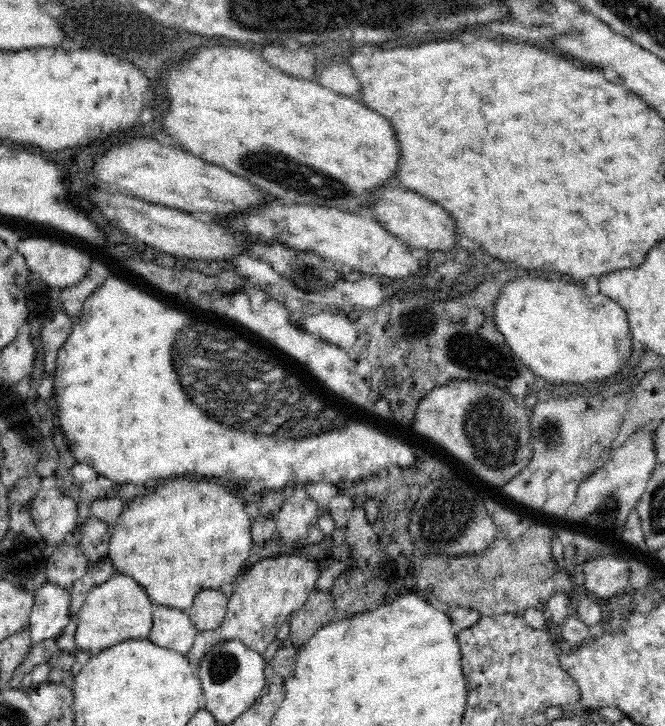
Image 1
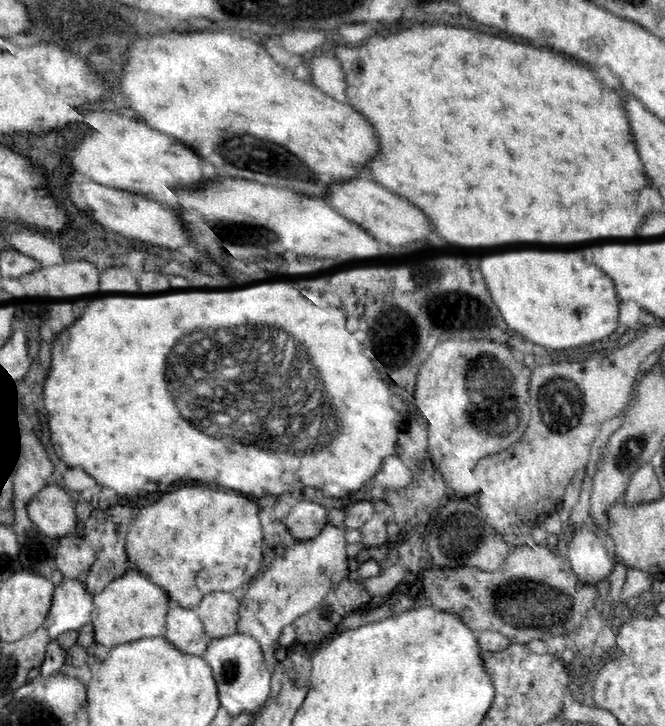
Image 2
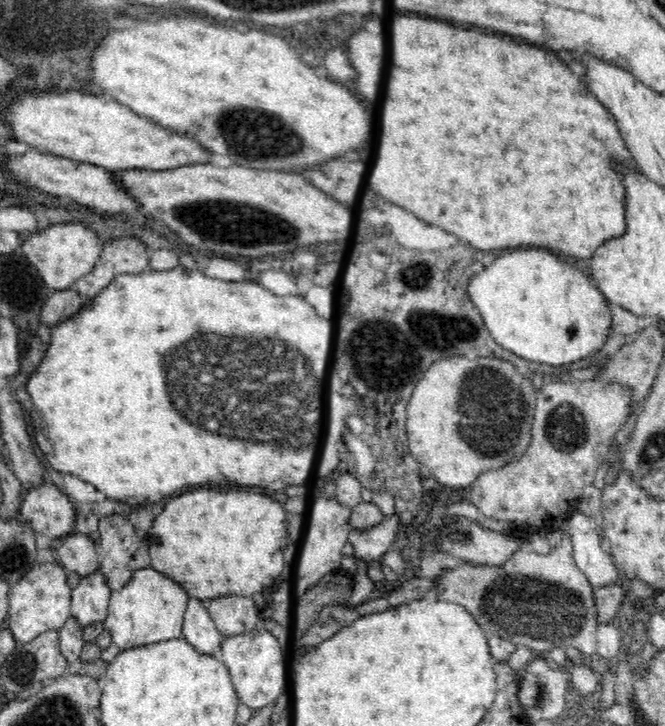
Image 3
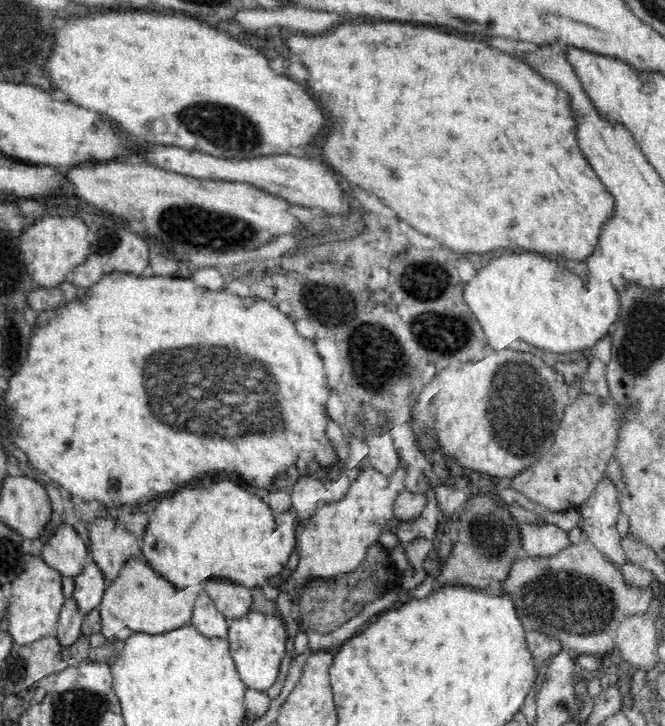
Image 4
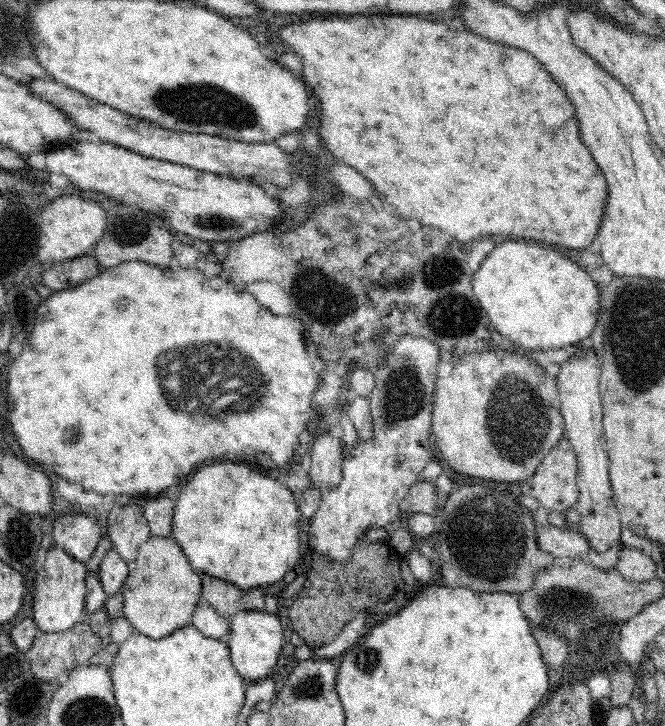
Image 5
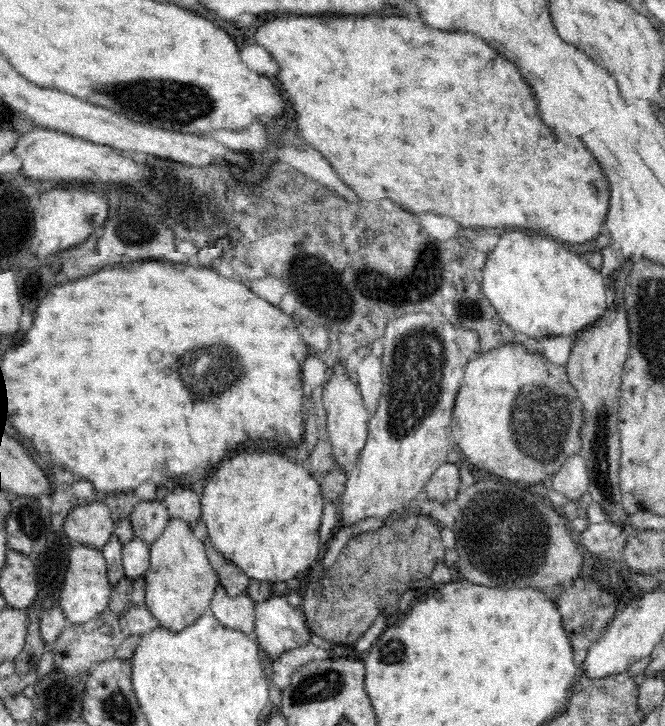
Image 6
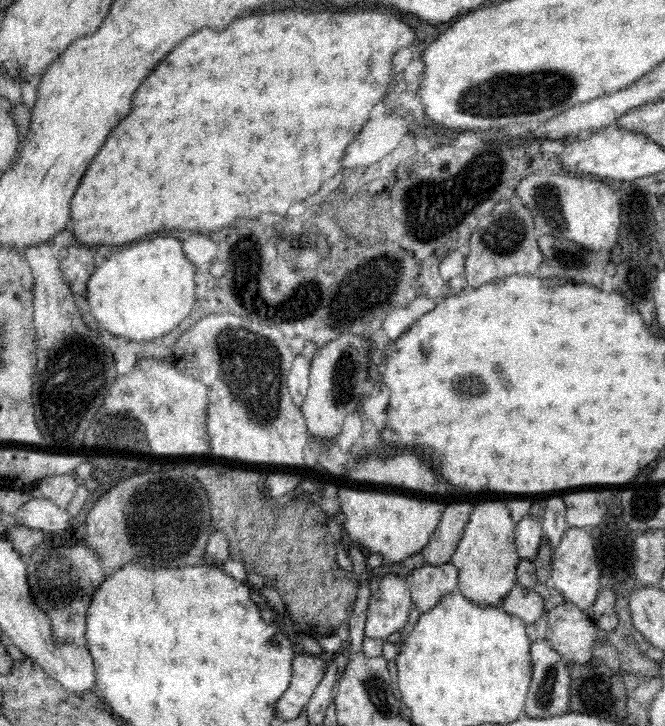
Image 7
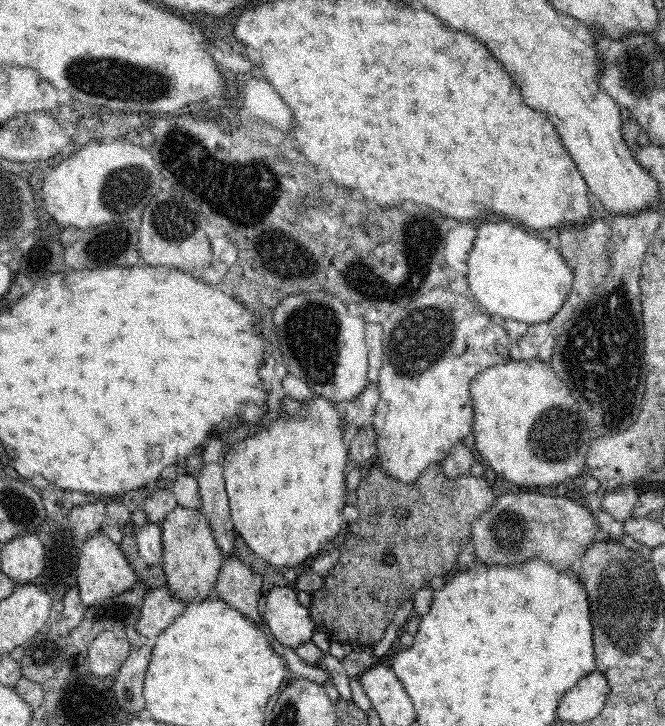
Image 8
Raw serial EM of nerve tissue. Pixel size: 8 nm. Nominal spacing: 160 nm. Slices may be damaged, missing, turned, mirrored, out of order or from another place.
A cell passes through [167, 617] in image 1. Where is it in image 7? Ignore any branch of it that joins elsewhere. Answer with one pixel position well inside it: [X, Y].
[428, 585]

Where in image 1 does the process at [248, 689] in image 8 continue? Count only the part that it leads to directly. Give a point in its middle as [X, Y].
[132, 703]

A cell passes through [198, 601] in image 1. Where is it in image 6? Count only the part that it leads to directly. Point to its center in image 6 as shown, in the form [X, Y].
[235, 580]

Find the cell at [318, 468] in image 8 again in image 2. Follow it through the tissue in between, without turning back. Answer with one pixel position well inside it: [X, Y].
[196, 541]

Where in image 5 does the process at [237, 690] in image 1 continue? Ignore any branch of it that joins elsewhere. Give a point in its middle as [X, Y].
[256, 637]

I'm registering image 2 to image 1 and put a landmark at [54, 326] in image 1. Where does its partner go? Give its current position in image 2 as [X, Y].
[51, 337]

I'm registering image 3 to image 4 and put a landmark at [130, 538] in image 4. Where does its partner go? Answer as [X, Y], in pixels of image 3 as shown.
[151, 532]

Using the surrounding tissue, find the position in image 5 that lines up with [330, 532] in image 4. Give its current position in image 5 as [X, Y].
[320, 539]

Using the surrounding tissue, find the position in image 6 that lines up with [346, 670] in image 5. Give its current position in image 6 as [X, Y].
[357, 667]

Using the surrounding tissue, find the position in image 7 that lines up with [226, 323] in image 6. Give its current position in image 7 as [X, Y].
[448, 344]

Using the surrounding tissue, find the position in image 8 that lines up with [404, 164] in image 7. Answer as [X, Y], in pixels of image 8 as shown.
[260, 155]

